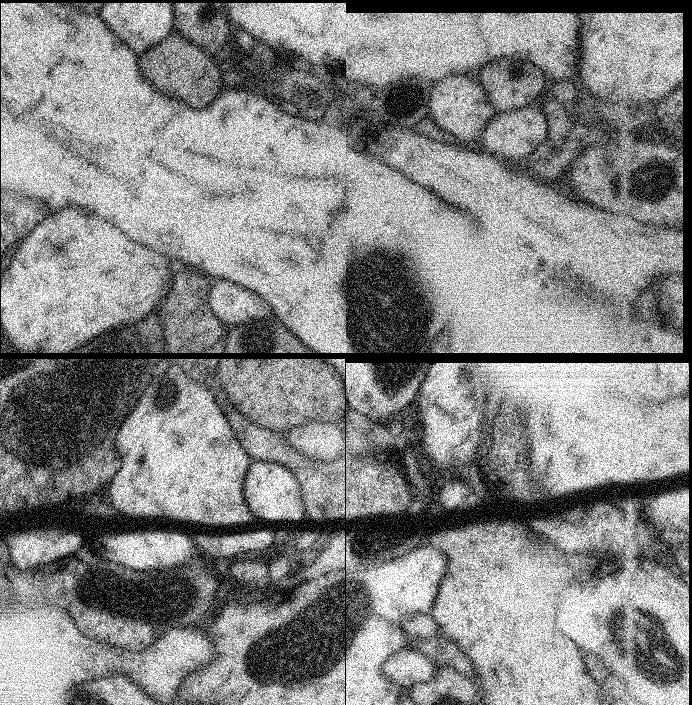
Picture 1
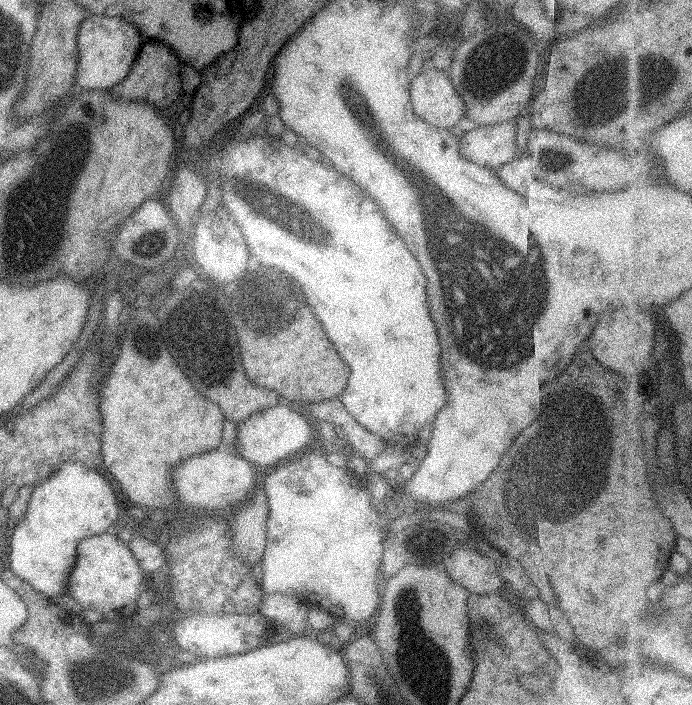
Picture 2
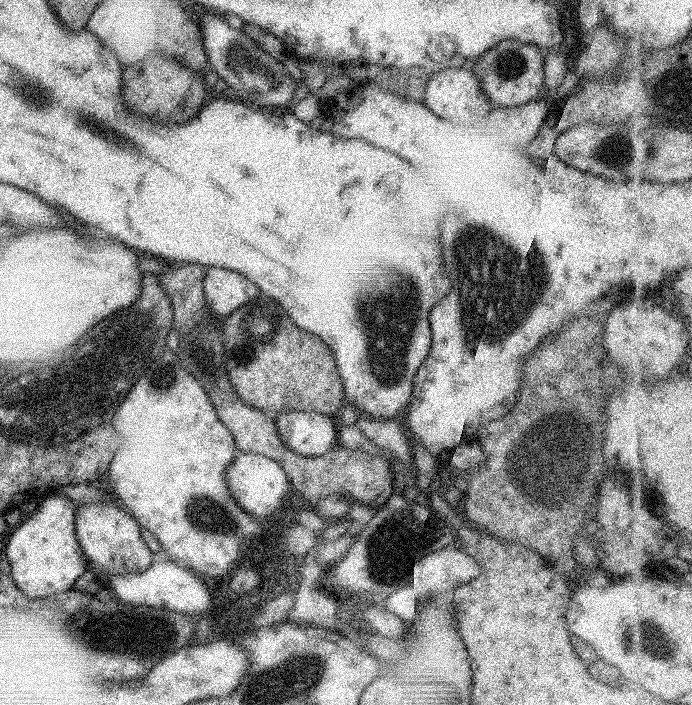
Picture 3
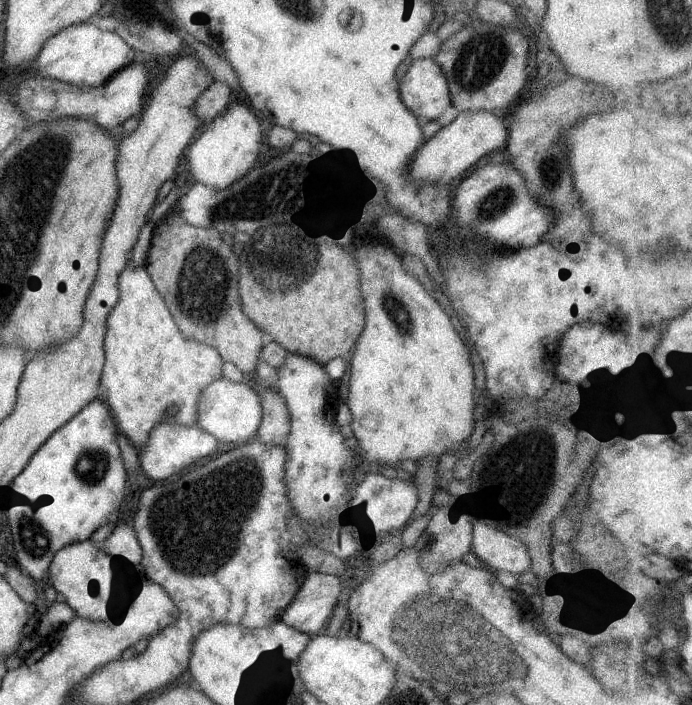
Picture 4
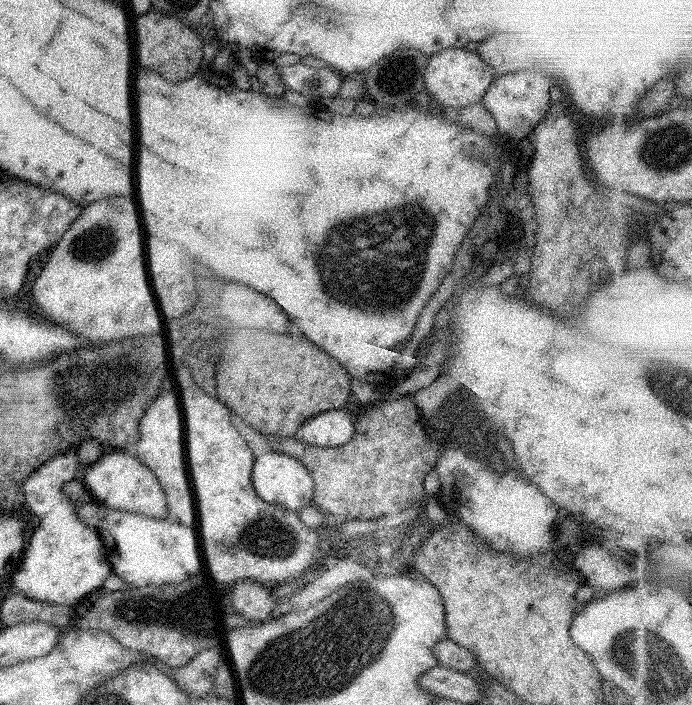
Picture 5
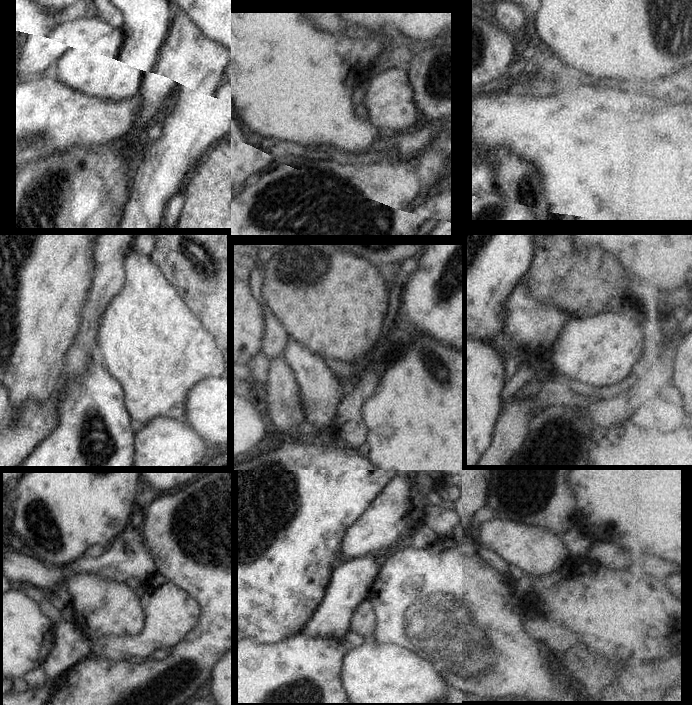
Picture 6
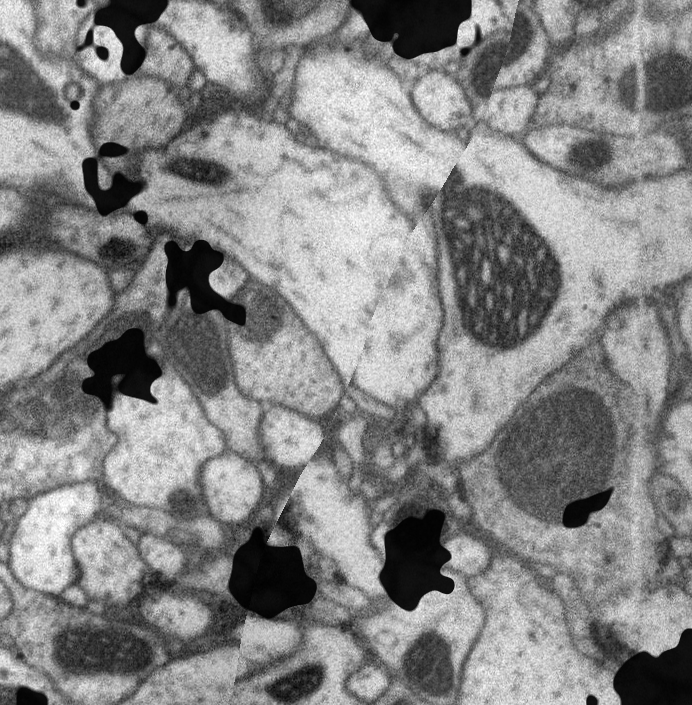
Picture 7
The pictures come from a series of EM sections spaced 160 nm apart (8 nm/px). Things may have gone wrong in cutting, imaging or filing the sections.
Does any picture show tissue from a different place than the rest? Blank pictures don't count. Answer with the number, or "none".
none

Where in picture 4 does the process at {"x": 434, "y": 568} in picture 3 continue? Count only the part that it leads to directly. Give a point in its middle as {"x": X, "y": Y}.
{"x": 499, "y": 552}

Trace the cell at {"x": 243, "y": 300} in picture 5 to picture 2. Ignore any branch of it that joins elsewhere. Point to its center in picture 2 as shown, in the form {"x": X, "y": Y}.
{"x": 219, "y": 249}

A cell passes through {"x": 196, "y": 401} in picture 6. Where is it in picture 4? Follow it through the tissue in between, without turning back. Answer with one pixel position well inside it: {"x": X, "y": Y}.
{"x": 229, "y": 411}

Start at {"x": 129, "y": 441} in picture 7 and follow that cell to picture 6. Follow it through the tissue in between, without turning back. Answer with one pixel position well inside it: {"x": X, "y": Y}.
{"x": 149, "y": 341}

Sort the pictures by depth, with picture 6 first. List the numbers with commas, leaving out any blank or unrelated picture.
6, 4, 2, 7, 3, 1, 5

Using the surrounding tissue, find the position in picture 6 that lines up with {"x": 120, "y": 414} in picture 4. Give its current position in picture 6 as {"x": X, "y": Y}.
{"x": 129, "y": 413}

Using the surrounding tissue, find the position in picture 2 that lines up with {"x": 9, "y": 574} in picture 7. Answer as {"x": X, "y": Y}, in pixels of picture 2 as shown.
{"x": 15, "y": 573}

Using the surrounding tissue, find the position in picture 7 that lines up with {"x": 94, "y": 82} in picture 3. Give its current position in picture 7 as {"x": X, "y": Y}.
{"x": 91, "y": 86}

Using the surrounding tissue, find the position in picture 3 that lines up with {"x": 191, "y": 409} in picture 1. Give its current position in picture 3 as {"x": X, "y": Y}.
{"x": 189, "y": 402}

